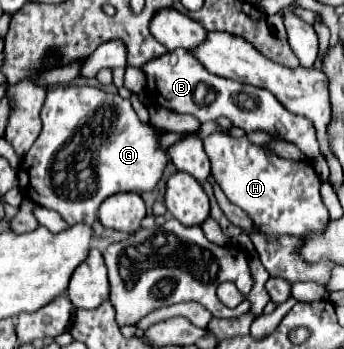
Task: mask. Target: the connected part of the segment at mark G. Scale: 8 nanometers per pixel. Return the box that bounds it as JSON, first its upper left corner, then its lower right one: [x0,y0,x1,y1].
[18,85,168,225]

